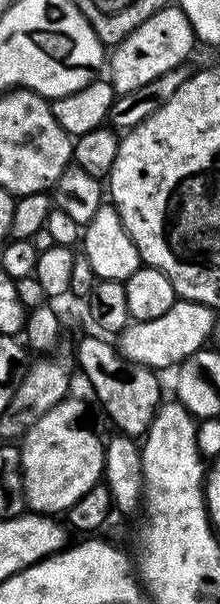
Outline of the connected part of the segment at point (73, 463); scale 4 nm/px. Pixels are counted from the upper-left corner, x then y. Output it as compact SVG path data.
M69 395L64 400L50 407L34 427L30 427L18 445L22 475L24 476L24 499L27 508L33 513L45 515L60 515L78 503L96 485L101 484L104 476L105 442L88 426L88 405L79 401L75 395Z

